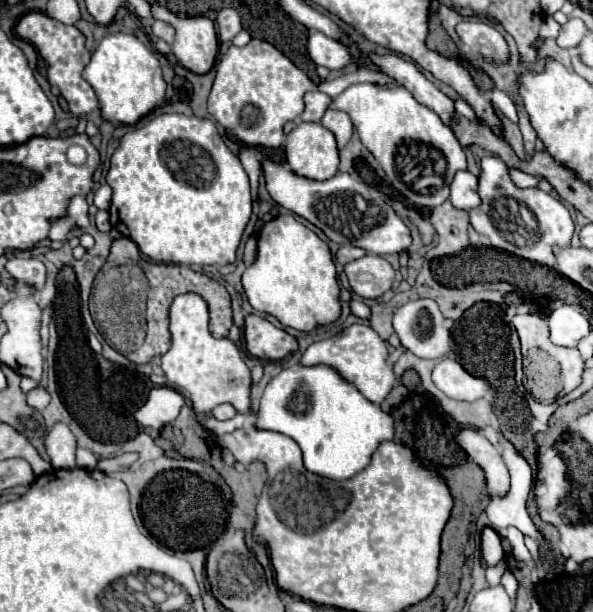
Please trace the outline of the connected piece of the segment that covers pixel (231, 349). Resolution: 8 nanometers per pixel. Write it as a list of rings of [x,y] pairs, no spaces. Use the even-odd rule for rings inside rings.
[[[188,292],[174,298],[168,310],[170,320],[170,350],[162,356],[162,372],[168,382],[186,392],[202,422],[218,404],[232,404],[238,412],[250,412],[252,376],[240,348],[230,338],[214,338],[208,328],[208,304],[202,296]]]

